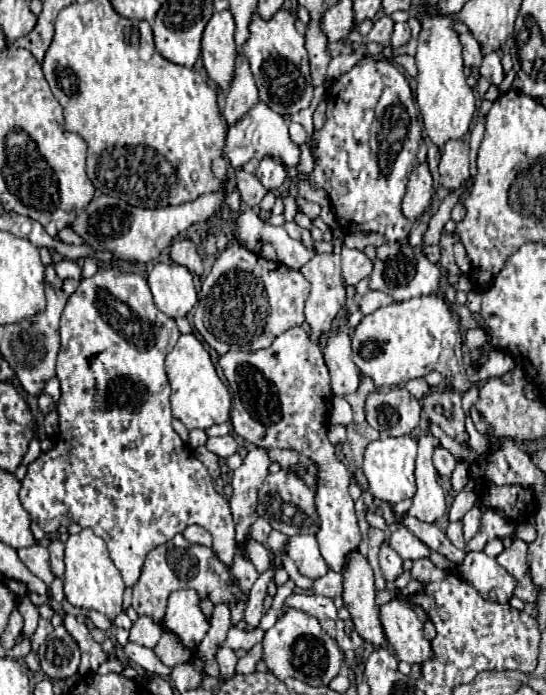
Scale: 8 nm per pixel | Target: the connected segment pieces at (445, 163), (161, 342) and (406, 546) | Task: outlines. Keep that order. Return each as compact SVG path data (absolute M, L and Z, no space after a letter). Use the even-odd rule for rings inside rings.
M447 141L439 161L441 185L449 191L459 189L469 179L469 147L465 141Z
M109 267L109 269L99 269L89 279L81 279L77 291L73 295L69 295L69 301L67 301L67 305L63 309L63 315L61 315L61 349L59 349L59 355L57 355L57 377L59 377L59 383L61 383L61 399L59 399L59 405L57 405L59 425L61 425L59 441L57 441L57 445L51 451L41 453L39 459L35 459L27 467L27 475L21 481L19 499L21 499L23 507L29 511L31 519L47 535L57 533L59 525L69 525L71 521L79 523L81 527L91 527L95 531L95 535L105 539L105 543L109 547L109 553L111 553L111 559L113 559L115 567L121 571L123 581L125 581L127 587L133 587L137 583L137 579L141 575L141 567L143 567L143 561L145 561L145 555L151 549L155 549L157 545L167 543L169 539L173 539L177 533L181 533L189 525L201 525L201 527L205 527L213 535L213 551L229 567L231 567L235 551L237 551L235 523L231 519L231 511L229 511L227 499L213 489L213 481L211 481L209 471L205 469L205 465L193 455L193 451L181 441L181 437L171 427L171 421L173 421L171 405L169 405L171 387L169 387L167 373L165 373L165 355L175 347L177 339L179 339L179 331L177 331L175 321L171 317L163 315L155 307L153 295L151 295L151 289L147 287L145 277L141 277L137 273L119 273L117 267Z
M399 527L397 531L391 533L389 545L401 555L401 559L411 559L411 561L429 557L431 553L431 549L425 543L421 543L415 535L411 535L405 527Z

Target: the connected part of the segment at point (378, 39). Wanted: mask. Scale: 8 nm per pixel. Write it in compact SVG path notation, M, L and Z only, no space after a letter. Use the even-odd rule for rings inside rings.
M381 17L381 19L377 19L375 21L375 25L373 25L373 29L363 37L363 41L365 43L381 43L383 47L387 47L389 45L389 41L391 41L391 35L393 35L393 21L391 21L391 17Z

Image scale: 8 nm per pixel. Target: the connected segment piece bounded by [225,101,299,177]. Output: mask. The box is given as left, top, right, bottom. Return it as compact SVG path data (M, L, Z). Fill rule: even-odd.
M263 101L255 103L245 117L241 117L239 121L235 121L229 131L227 131L227 139L225 139L225 157L229 159L231 167L235 171L239 171L247 161L255 159L263 159L271 155L273 159L279 159L281 163L287 165L289 169L289 177L295 177L297 171L297 161L299 161L299 147L289 139L287 133L287 123L281 115L275 115L275 111L271 111Z

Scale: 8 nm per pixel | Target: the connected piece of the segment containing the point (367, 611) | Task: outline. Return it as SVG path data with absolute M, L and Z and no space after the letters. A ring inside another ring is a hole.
M361 553L351 555L351 563L347 563L347 571L343 573L343 603L351 613L353 625L361 639L375 649L387 647L379 621L379 609L375 605L373 571Z

